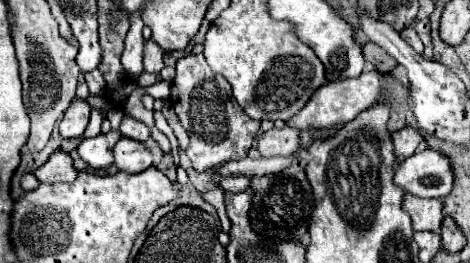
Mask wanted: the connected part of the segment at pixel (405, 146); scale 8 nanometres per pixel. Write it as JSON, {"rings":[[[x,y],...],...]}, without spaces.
{"rings":[[[402,128],[398,132],[392,132],[392,140],[394,140],[398,162],[412,156],[418,150],[418,144],[424,142],[422,134],[416,128]]]}

